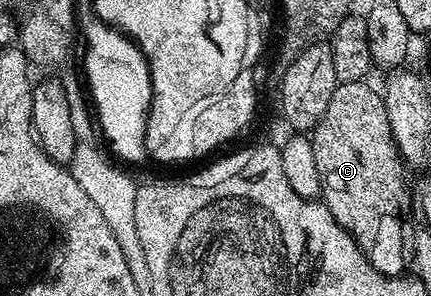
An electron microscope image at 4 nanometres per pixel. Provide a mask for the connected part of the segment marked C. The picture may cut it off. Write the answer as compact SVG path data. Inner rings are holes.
M366 80L362 81L340 81L339 85L333 91L333 99L329 99L329 107L325 107L325 115L321 115L321 119L315 124L314 129L310 130L309 136L311 146L313 147L313 156L317 159L317 175L321 175L322 200L325 202L327 210L333 215L335 222L341 226L348 235L357 243L357 247L365 255L365 259L377 271L381 271L387 277L398 277L404 272L403 269L409 265L409 225L408 217L411 212L411 194L409 192L409 181L403 178L403 169L405 163L399 155L399 149L395 146L393 133L389 127L389 111L383 102L382 92L378 88L370 89Z

